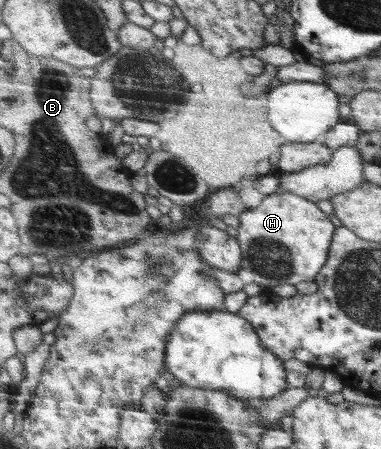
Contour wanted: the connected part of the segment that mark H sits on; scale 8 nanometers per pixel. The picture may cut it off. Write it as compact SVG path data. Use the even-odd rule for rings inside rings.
M277 192L267 195L259 206L248 209L239 218L241 225L238 228L237 238L243 246L243 256L245 256L241 273L245 285L256 283L265 290L271 290L277 285L297 286L305 281L318 280L318 275L328 263L338 227L316 201L293 192Z

